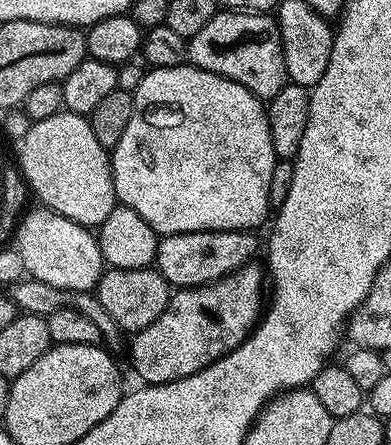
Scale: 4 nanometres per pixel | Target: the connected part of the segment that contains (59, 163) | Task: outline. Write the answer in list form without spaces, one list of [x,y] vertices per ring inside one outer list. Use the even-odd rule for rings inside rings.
[[[60,111],[52,118],[35,120],[17,145],[17,167],[26,178],[29,191],[39,196],[41,203],[51,208],[56,214],[76,222],[91,230],[97,229],[112,214],[116,206],[114,195],[114,171],[110,169],[111,153],[100,142],[96,142],[96,134],[92,134],[89,119],[77,116],[75,112]]]

